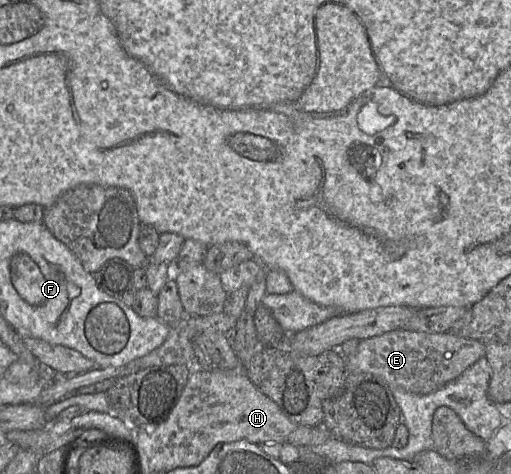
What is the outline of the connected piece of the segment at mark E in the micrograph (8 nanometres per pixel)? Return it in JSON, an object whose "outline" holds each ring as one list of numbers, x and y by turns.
{"outline":[[396,329,359,341,357,352,345,357,348,371,371,373,387,384,396,384,414,394,429,394,459,377,484,357,486,343,453,332,428,333]]}

